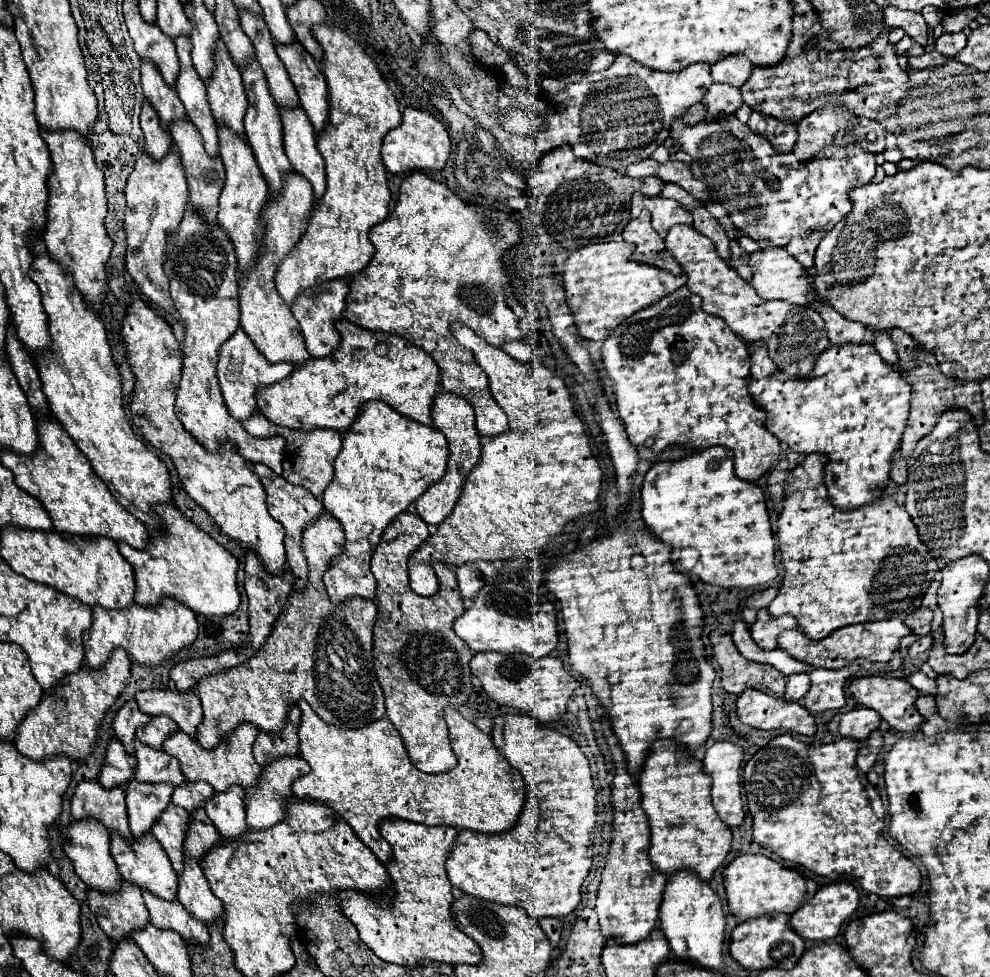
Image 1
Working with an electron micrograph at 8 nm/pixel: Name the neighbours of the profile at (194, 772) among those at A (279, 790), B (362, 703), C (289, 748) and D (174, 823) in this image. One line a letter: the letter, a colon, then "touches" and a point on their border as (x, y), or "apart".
A: touches (259, 780)
B: touches (227, 737)
C: touches (253, 751)
D: apart

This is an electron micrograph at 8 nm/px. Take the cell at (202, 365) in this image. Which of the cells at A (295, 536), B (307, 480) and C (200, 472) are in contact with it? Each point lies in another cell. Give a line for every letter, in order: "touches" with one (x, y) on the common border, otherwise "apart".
A: touches (268, 467)
B: touches (269, 436)
C: touches (178, 416)

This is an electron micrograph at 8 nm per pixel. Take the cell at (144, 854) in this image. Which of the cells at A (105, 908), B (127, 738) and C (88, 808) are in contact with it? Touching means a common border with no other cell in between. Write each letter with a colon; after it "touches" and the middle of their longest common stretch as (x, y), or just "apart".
A: touches (133, 885)
B: apart
C: touches (121, 837)

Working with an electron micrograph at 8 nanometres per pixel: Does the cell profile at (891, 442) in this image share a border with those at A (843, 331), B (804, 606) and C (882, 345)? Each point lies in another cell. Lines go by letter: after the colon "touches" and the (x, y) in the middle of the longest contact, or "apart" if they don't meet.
A: touches (845, 343)
B: touches (827, 489)
C: touches (880, 355)

